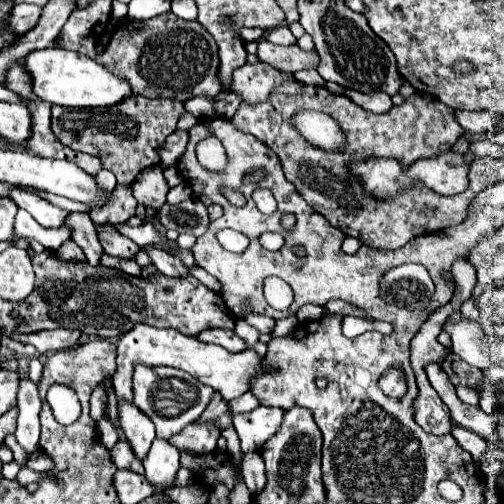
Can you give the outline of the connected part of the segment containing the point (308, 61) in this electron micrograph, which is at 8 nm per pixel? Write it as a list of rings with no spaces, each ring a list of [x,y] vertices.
[[[259,41],[257,55],[261,61],[271,63],[273,67],[289,73],[297,73],[303,69],[317,69],[319,67],[319,55],[317,51],[305,51],[297,43],[295,45],[271,45],[267,41]]]

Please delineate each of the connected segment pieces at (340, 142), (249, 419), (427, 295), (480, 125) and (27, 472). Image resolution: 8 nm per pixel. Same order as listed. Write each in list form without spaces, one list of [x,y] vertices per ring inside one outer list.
[[[301,109],[291,117],[295,131],[323,153],[339,153],[345,147],[345,131],[337,119],[323,111]]]
[[[263,407],[233,417],[233,427],[241,439],[241,451],[259,451],[267,439],[273,437],[273,433],[283,423],[285,411],[279,407]]]
[[[401,265],[387,271],[383,277],[383,297],[391,305],[411,311],[427,309],[435,293],[435,285],[423,265]]]
[[[455,111],[455,117],[457,117],[457,121],[461,123],[461,127],[467,131],[467,133],[483,133],[483,131],[487,131],[493,123],[497,123],[499,119],[501,119],[501,115],[497,115],[497,113],[485,113],[485,111],[481,111],[481,113],[473,113],[473,111]]]
[[[21,467],[19,475],[17,475],[17,481],[19,481],[21,485],[27,485],[27,483],[39,483],[41,479],[51,479],[51,481],[57,481],[57,477],[55,477],[53,473],[37,473],[37,471],[29,469],[29,467]]]

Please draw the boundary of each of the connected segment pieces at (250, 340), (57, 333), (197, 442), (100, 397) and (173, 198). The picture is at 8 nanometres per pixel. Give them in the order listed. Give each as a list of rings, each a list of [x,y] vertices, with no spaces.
[[[239,319],[237,321],[237,327],[235,327],[235,333],[249,345],[249,349],[253,349],[255,347],[255,343],[257,343],[257,339],[259,339],[259,331],[255,329],[255,327],[251,327],[251,325],[247,325],[243,319]]]
[[[43,329],[37,333],[19,333],[13,331],[11,339],[19,341],[19,343],[29,343],[33,345],[41,355],[45,355],[47,351],[61,351],[61,349],[69,349],[73,345],[77,345],[79,339],[79,331],[71,331],[71,329]]]
[[[193,423],[169,439],[179,451],[187,451],[195,457],[203,457],[215,451],[219,431],[211,423]]]
[[[99,385],[95,391],[93,391],[93,395],[91,395],[91,411],[89,411],[89,415],[95,419],[95,421],[99,421],[101,417],[103,417],[103,401],[107,399],[107,395],[105,395],[105,391],[103,391],[103,387]]]
[[[179,183],[177,187],[171,187],[169,193],[167,193],[169,203],[181,203],[181,201],[185,201],[189,197],[191,197],[191,189],[189,189],[187,183]]]

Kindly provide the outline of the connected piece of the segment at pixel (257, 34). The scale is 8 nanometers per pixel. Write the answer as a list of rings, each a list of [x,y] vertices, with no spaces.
[[[241,27],[239,29],[239,39],[241,39],[243,42],[254,42],[254,41],[259,41],[261,37],[263,37],[263,33],[265,31],[261,31],[261,28],[255,27],[255,28],[247,28],[247,27]]]

